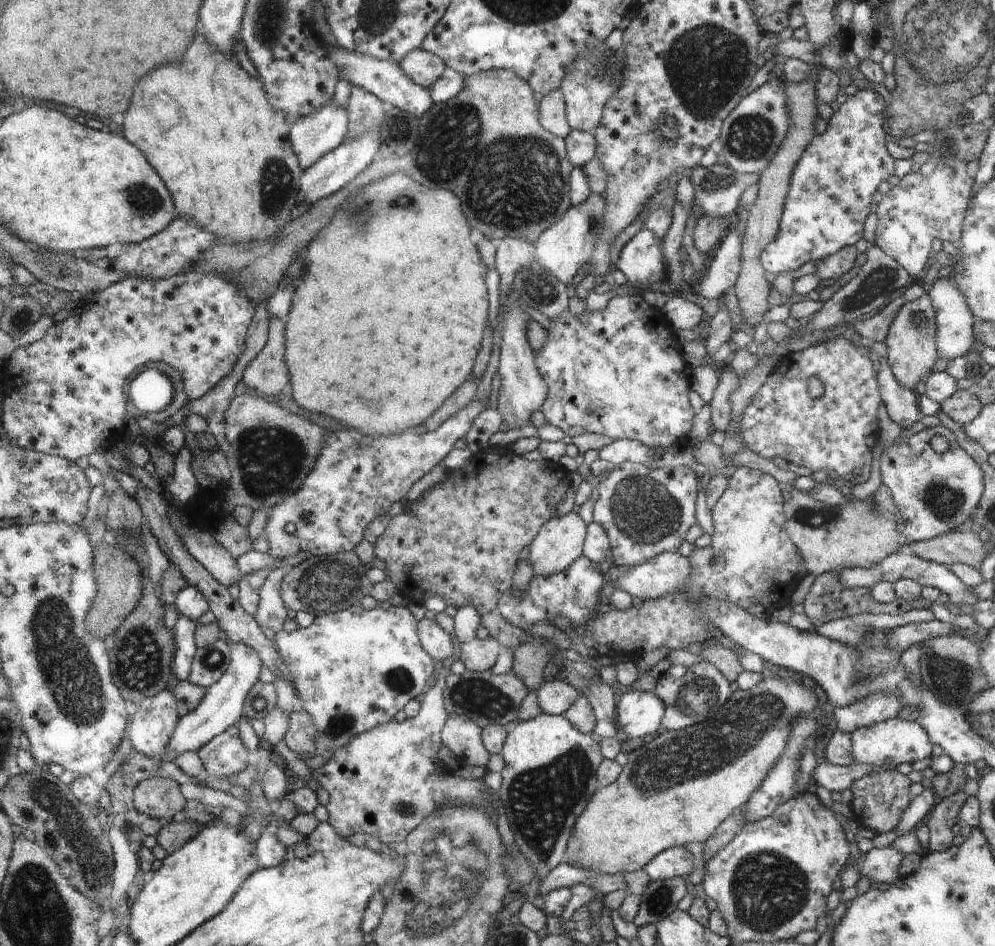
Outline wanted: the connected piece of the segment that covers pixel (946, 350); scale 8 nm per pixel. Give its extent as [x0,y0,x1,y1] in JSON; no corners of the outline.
[929,277,975,361]

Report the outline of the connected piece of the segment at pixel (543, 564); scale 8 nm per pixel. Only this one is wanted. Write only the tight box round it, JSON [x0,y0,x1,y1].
[527,511,586,576]

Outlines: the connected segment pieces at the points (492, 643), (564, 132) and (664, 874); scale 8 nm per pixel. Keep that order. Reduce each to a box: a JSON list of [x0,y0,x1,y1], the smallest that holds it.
[[460,636,501,671],[538,87,572,139],[643,846,694,880]]

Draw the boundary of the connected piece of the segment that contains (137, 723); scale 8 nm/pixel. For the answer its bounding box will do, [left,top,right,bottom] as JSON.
[127,689,179,760]

